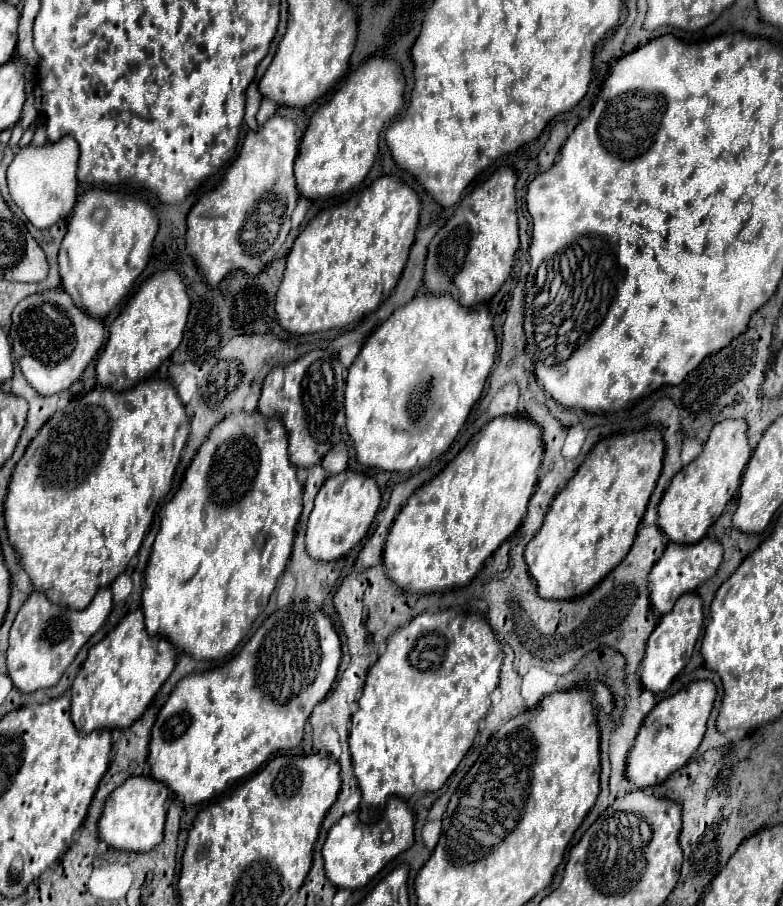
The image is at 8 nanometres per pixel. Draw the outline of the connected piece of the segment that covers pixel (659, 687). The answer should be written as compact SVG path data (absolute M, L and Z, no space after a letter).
M688 592L688 594L680 596L680 600L672 608L672 612L662 616L660 624L654 628L654 632L650 634L650 638L646 642L646 652L640 662L640 682L642 682L644 690L658 694L668 688L668 684L678 676L678 672L690 660L696 640L700 636L702 624L704 624L704 614L702 614L700 596L696 592Z

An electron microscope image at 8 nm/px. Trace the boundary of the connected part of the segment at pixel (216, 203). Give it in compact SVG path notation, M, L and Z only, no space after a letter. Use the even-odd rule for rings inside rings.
M272 116L258 132L248 132L240 148L236 162L228 168L222 182L214 192L202 196L188 214L188 232L186 232L186 250L202 270L206 282L214 288L218 286L232 270L244 270L250 276L256 276L282 248L290 232L290 216L298 202L298 192L294 184L294 158L298 154L298 136L296 124L284 116ZM256 236L264 236L266 242L256 242Z

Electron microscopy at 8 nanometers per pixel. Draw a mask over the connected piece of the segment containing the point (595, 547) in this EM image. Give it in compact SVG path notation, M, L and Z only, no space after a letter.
M658 428L616 434L594 446L568 486L554 498L542 528L526 546L526 564L542 598L584 596L624 560L660 476L662 458L664 440Z

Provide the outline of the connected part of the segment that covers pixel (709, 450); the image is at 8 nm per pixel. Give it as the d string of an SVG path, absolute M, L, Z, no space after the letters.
M724 420L712 428L700 456L672 478L658 506L658 526L670 542L688 546L706 536L708 528L720 518L726 504L736 494L750 452L752 448L746 440L746 420Z

